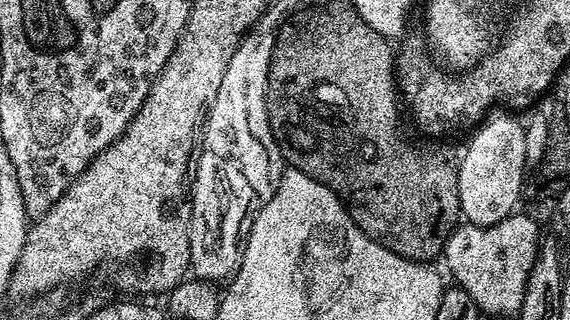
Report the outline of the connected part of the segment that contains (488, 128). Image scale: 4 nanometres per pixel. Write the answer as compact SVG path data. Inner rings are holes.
M510 114L491 115L473 129L466 153L461 153L459 166L459 206L461 215L476 226L492 226L504 218L515 215L518 199L522 196L522 183L526 180L527 129L518 132L523 121L510 124Z

